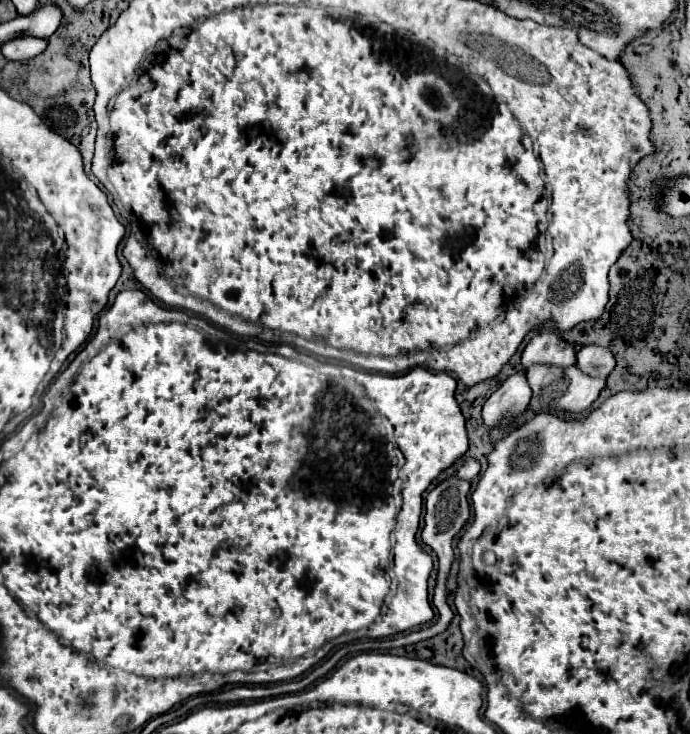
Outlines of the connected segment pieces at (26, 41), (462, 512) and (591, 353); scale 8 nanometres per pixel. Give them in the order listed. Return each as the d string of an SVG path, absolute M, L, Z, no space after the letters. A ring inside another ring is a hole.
M22 35L22 37L16 37L14 41L6 41L6 45L2 45L2 55L10 61L26 61L40 55L46 49L46 45L48 45L48 39Z
M452 475L448 479L444 479L442 483L438 483L428 495L426 495L426 515L424 515L424 531L422 531L422 539L426 545L430 545L434 549L434 553L438 555L438 577L436 577L436 587L434 587L434 607L438 609L438 619L432 627L428 629L420 629L416 633L410 633L406 637L396 637L396 639L382 639L382 641L358 641L352 643L345 648L346 657L354 655L354 653L362 653L362 651L386 651L386 649L394 649L394 647L406 647L406 645L414 645L418 641L426 641L430 637L436 637L440 633L444 633L454 617L452 609L446 603L446 577L450 571L450 565L454 561L454 549L452 549L452 539L460 533L460 529L464 527L464 523L470 517L470 505L468 505L468 493L470 493L470 481L462 481L460 477Z
M586 345L578 351L576 365L588 375L606 379L610 375L610 371L614 369L616 361L614 361L614 355L610 353L610 349L602 347L602 345Z

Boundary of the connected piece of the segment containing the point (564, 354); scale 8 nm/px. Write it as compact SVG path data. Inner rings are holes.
M540 327L538 333L530 339L522 353L522 367L524 371L532 363L550 363L560 367L570 367L576 361L574 345L566 343L554 327Z

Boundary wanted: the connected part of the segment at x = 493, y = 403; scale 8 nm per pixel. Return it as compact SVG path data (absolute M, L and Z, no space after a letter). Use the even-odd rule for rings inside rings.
M516 373L508 377L484 403L482 419L488 427L496 427L502 419L508 419L510 423L524 413L532 397L530 385L526 381L524 373Z

